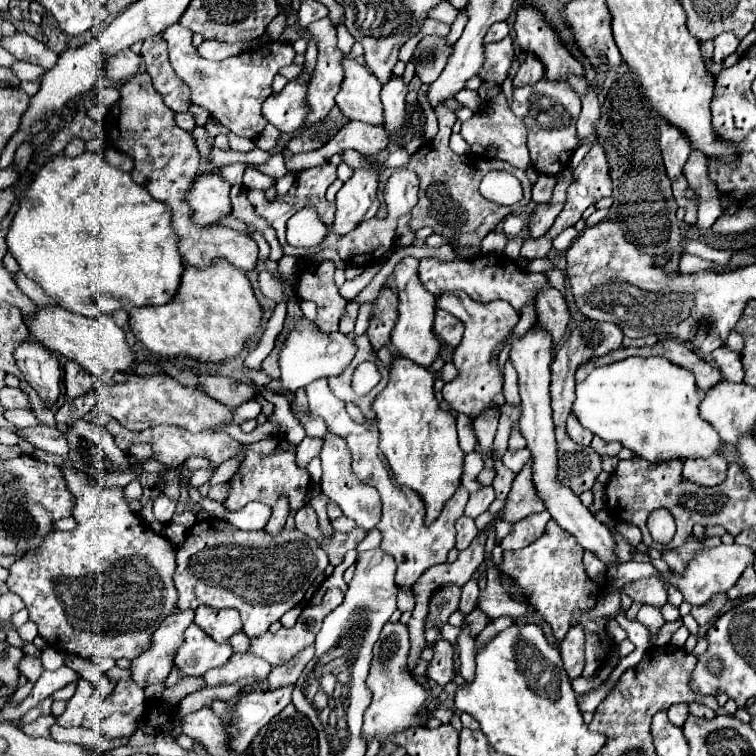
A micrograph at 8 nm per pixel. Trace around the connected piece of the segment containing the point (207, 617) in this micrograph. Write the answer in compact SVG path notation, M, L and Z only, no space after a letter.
M199 606L195 610L193 624L197 624L215 642L221 642L221 644L241 630L241 618L237 610L217 610L209 606Z

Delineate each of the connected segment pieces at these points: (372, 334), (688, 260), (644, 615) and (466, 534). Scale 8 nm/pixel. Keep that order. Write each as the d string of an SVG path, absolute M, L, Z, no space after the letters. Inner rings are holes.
M381 288L379 298L375 300L375 316L371 320L371 328L367 330L367 336L375 352L391 342L389 336L395 324L397 324L397 294L391 288Z
M685 254L681 258L681 264L679 264L679 272L681 274L691 274L691 272L699 272L699 270L705 270L707 268L707 260L701 260L697 256L691 256L691 254Z
M642 605L637 614L637 620L649 629L649 643L652 644L658 631L665 623L660 608L651 605Z
M465 514L457 520L455 526L457 526L457 544L455 544L455 548L463 550L471 544L471 540L477 536L479 530L475 528L475 522L471 518L465 518Z

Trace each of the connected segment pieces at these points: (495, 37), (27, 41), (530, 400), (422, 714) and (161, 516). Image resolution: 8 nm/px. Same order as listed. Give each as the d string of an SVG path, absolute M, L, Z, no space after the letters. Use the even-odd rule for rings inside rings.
M497 22L497 24L493 24L493 26L489 28L489 32L487 32L487 36L485 36L485 42L499 42L499 40L503 40L507 34L509 34L507 22Z
M17 32L11 38L3 38L1 46L7 48L17 60L23 62L31 62L31 64L39 64L45 70L53 68L53 64L57 64L57 52L53 52L47 44L43 44L37 38L31 38L25 32Z
M529 330L525 338L517 340L509 352L509 358L519 374L519 390L521 390L521 418L519 428L527 440L527 448L533 454L533 482L537 486L537 494L545 500L545 506L553 520L575 536L575 540L589 552L595 552L597 558L605 564L619 564L615 552L615 538L613 532L593 518L593 514L581 504L579 496L575 496L569 488L557 484L557 454L555 454L555 432L551 420L551 400L549 400L549 364L553 358L553 344L551 336L545 330Z
M387 622L381 638L377 640L373 648L373 660L371 670L367 676L367 688L371 690L371 706L365 712L365 742L379 740L381 750L387 744L387 738L399 732L405 732L411 726L427 726L429 714L427 714L427 690L415 682L407 668L407 656L409 656L409 632L407 626L401 622L391 624Z
M159 496L153 504L153 514L161 524L167 524L175 512L175 504L167 496Z

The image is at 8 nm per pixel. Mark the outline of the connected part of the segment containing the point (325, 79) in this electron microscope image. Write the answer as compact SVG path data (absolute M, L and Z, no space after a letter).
M329 17L302 28L302 32L315 36L318 49L317 70L307 92L307 104L311 108L307 124L313 124L323 120L335 106L335 96L345 76L345 72L341 72L341 60L345 56L338 50L336 30Z

